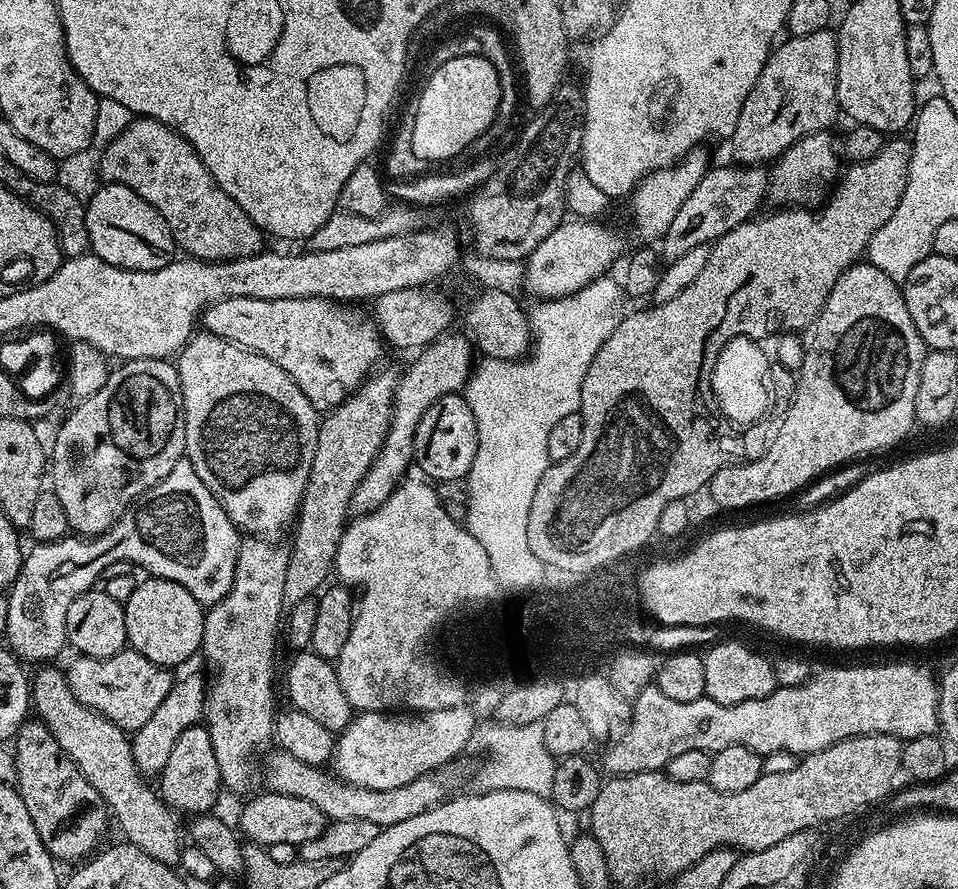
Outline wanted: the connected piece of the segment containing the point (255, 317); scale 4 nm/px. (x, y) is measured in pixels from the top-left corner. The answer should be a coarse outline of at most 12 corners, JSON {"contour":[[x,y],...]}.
{"contour":[[226,298],[202,324],[270,358],[327,414],[372,375],[359,307]]}

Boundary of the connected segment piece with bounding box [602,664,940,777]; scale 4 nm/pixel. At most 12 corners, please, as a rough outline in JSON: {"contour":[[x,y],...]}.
{"contour":[[916,664],[828,668],[766,698],[642,690],[613,777],[689,750],[803,758],[851,736],[940,728]]}

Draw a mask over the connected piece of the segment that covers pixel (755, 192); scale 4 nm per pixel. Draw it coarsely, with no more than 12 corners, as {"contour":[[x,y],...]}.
{"contour":[[760,166],[709,167],[662,238],[665,261],[757,215]]}

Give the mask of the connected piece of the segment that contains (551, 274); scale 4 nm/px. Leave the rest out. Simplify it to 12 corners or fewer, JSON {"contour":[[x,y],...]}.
{"contour":[[568,218],[523,265],[537,301],[572,296],[605,275],[620,240]]}

